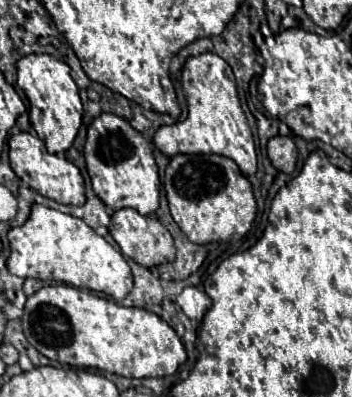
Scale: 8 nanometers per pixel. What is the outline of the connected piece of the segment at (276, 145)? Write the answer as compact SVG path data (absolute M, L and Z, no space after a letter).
M272 137L266 145L266 151L268 151L268 159L272 161L272 165L278 169L278 171L284 171L284 173L292 173L294 167L296 167L296 145L290 137Z

